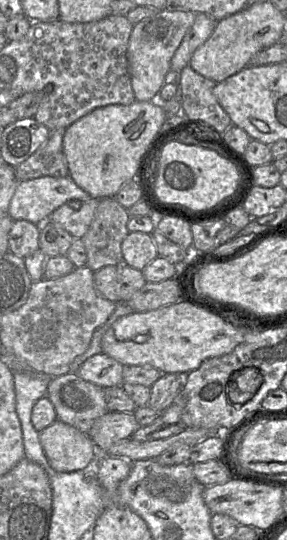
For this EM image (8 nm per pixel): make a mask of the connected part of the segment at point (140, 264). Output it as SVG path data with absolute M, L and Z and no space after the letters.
M129 232L122 253L125 264L141 271L158 256L152 235L143 232Z

